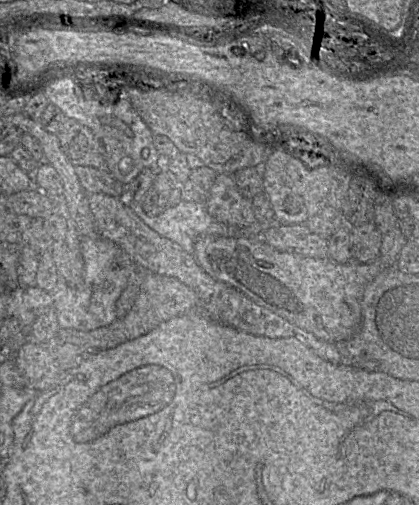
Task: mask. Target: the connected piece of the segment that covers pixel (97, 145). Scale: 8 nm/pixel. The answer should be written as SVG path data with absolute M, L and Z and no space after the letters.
M64 115L56 136L63 153L74 167L106 169L104 147L88 127Z

